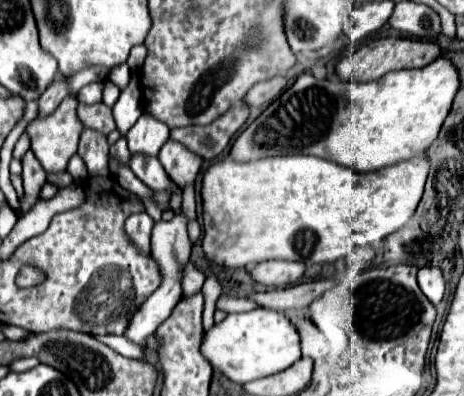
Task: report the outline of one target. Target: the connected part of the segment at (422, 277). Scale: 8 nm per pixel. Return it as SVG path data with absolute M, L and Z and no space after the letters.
M421 268L419 270L419 286L423 290L423 294L437 306L443 300L445 294L445 276L441 268Z

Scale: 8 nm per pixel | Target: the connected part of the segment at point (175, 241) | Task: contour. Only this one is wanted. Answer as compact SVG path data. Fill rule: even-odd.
M175 210L173 220L169 222L157 222L153 226L153 236L151 236L151 256L157 260L157 266L161 268L161 286L143 302L143 306L133 314L129 328L125 336L141 346L145 346L145 338L157 330L161 322L165 322L173 308L177 306L177 300L181 300L183 290L181 290L181 268L189 262L189 252L191 252L191 240L187 236L187 218L183 216L183 210Z

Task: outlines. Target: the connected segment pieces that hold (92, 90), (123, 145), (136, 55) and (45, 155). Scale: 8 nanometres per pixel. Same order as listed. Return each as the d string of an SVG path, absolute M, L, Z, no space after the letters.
M91 82L77 92L77 100L85 104L97 104L101 102L101 92L103 92L103 82Z
M119 138L117 142L111 144L111 156L115 156L115 158L117 158L119 162L123 162L123 164L129 162L131 152L129 152L129 148L127 148L127 140L125 140L125 138Z
M141 44L141 46L135 46L135 48L131 50L129 58L127 58L129 68L131 68L131 70L139 70L141 64L143 64L143 60L145 60L145 54L147 54L147 48L145 48L143 44Z
M65 98L49 116L45 116L45 118L37 116L25 128L25 134L31 140L31 150L37 156L37 160L41 162L41 166L45 168L45 172L65 170L69 158L77 152L77 142L79 142L79 134L83 132L83 124L79 122L75 108L77 108L77 100Z

